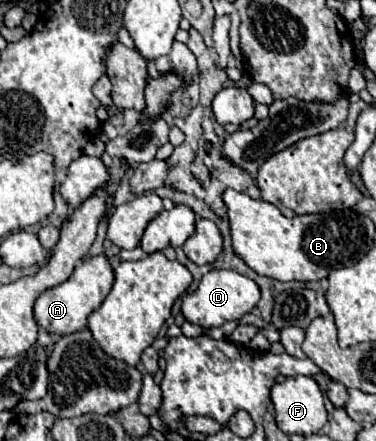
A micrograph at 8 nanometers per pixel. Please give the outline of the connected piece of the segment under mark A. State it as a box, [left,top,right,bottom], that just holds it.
[35,255,115,335]

